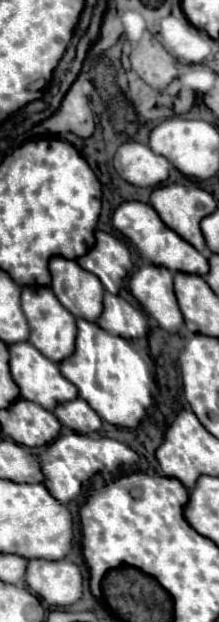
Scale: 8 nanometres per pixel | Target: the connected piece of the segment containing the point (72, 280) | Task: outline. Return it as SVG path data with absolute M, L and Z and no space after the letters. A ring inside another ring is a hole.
M53 257L49 261L51 289L65 309L75 317L97 321L103 311L103 285L95 275L83 271L77 261Z

